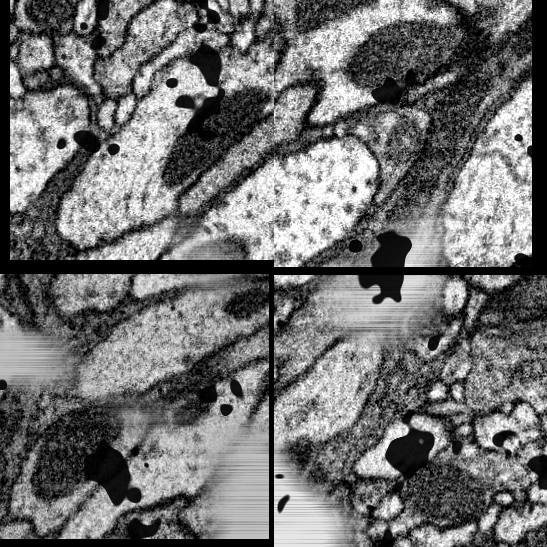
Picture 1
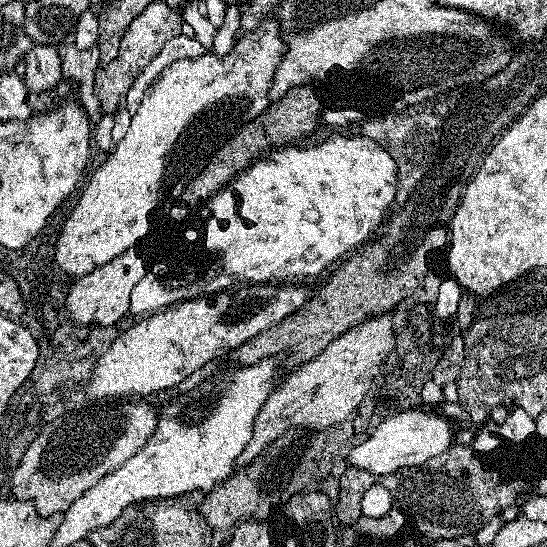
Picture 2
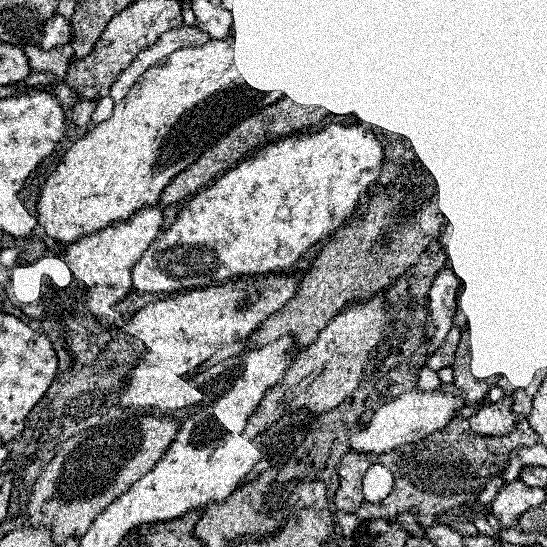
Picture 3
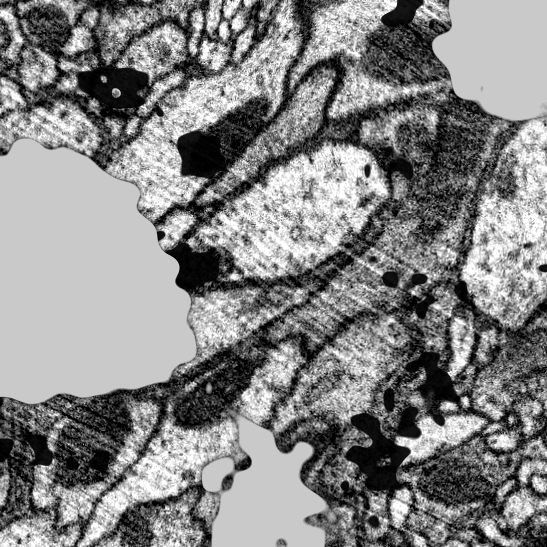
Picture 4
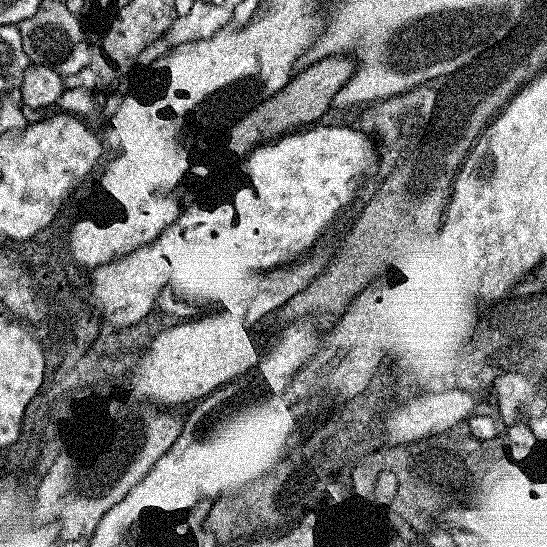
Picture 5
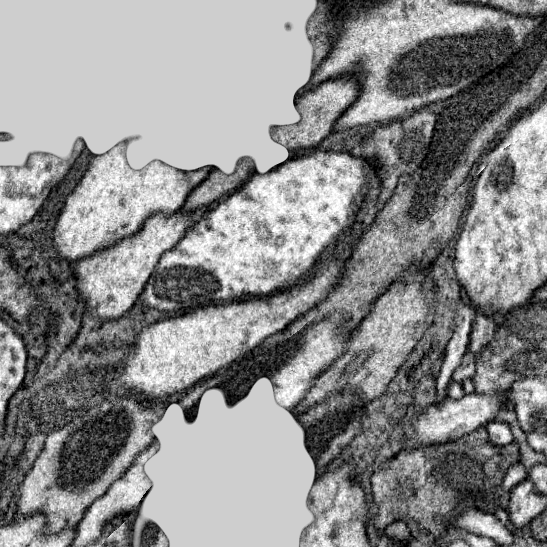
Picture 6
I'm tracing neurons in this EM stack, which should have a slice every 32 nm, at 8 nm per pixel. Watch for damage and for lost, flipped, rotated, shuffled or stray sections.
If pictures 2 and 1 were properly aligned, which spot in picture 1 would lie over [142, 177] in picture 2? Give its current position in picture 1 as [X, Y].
[152, 158]

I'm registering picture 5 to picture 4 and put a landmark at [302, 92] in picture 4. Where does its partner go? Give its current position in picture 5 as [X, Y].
[305, 80]

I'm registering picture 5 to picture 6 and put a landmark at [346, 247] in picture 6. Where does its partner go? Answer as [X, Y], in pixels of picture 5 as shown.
[346, 222]

